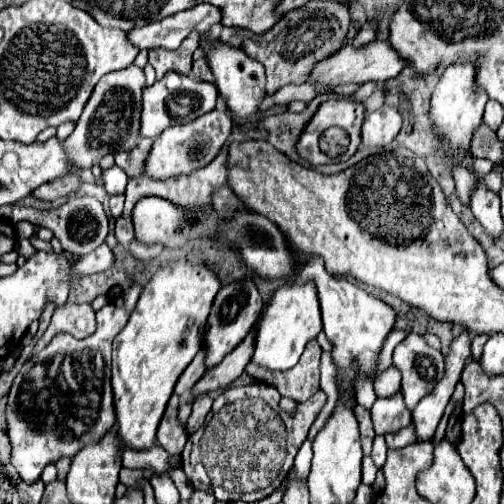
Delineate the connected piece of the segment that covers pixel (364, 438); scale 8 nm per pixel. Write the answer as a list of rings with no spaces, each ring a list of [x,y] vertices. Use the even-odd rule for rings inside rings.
[[[355,406],[355,418],[359,420],[361,448],[363,448],[365,454],[371,454],[371,442],[373,442],[373,438],[375,438],[375,430],[373,430],[371,414],[369,414],[369,410],[365,410],[363,406]]]

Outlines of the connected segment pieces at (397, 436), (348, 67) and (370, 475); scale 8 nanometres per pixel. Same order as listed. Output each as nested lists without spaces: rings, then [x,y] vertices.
[[[407,426],[407,428],[399,430],[399,432],[391,432],[391,434],[387,434],[387,436],[385,436],[387,446],[389,446],[389,448],[403,448],[403,446],[415,442],[415,434],[413,434],[411,430],[413,430],[413,426]]]
[[[375,40],[365,48],[353,48],[353,46],[343,46],[337,54],[329,56],[327,60],[321,60],[319,64],[315,64],[315,68],[309,72],[307,82],[311,84],[325,84],[327,90],[333,90],[339,84],[349,84],[349,82],[359,82],[365,84],[369,80],[373,82],[385,82],[389,78],[395,78],[401,68],[405,66],[405,60],[399,58],[399,54],[385,44],[383,40]]]
[[[371,456],[363,458],[363,482],[365,484],[373,484],[375,482],[375,474],[377,474],[377,466],[373,464]]]

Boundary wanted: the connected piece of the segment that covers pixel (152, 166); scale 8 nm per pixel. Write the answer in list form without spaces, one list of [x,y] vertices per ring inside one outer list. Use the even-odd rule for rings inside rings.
[[[219,96],[215,110],[211,110],[187,124],[175,124],[171,128],[167,128],[161,136],[155,138],[151,154],[145,164],[145,172],[153,178],[169,178],[169,176],[179,176],[179,174],[189,174],[191,170],[209,164],[219,154],[219,150],[227,142],[229,134],[233,132],[233,120],[227,113],[227,104]]]

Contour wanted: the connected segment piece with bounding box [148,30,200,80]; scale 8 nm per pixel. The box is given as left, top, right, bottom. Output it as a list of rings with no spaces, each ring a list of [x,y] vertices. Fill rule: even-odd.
[[[194,30],[184,39],[177,50],[163,48],[149,50],[148,63],[155,69],[156,80],[163,78],[163,74],[169,71],[189,75],[192,69],[193,54],[199,47],[199,41],[200,34]]]

